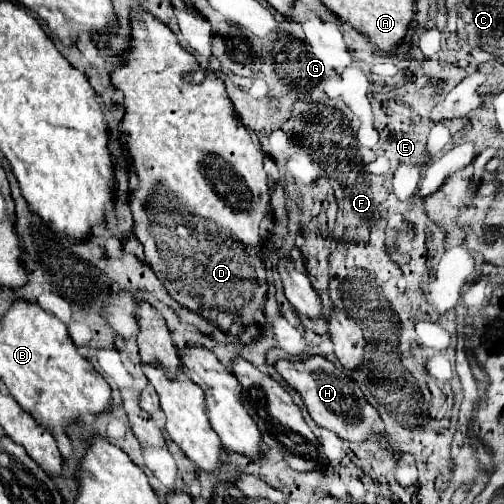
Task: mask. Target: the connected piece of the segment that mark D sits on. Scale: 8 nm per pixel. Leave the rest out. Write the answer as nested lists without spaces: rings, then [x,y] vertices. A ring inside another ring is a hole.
[[[130,11],[130,21],[132,21],[132,47],[126,53],[126,67],[118,69],[112,73],[112,85],[124,93],[124,105],[126,105],[126,115],[120,123],[122,139],[126,143],[128,155],[130,155],[130,189],[132,189],[132,213],[134,213],[134,235],[136,239],[144,245],[146,251],[146,261],[150,261],[154,273],[158,279],[164,283],[166,291],[186,309],[202,315],[206,321],[216,325],[220,331],[230,331],[234,323],[242,323],[242,327],[256,325],[256,313],[260,313],[266,305],[268,297],[268,283],[266,283],[266,267],[260,257],[262,253],[262,233],[260,233],[260,223],[262,223],[262,207],[268,207],[270,201],[270,185],[268,185],[268,175],[264,171],[264,153],[252,143],[248,129],[240,123],[234,105],[224,89],[224,81],[216,77],[210,69],[202,69],[200,63],[192,53],[180,47],[176,35],[170,31],[168,25],[162,21],[154,19],[148,13],[142,11]],[[132,169],[138,177],[138,185],[132,185]]]

